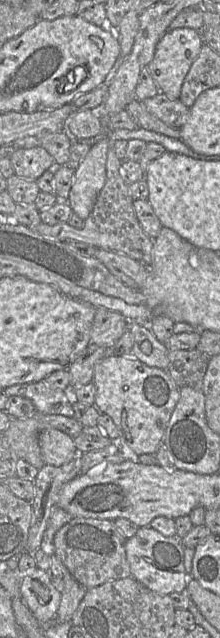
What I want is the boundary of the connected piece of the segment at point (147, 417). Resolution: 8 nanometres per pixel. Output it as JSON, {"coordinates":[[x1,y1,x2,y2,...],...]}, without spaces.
{"coordinates":[[109,355,97,363,92,383,96,387,94,406,112,418,123,442,139,456,155,454,162,446,167,425,180,398,180,387,169,375,168,369,149,367,136,358]]}

